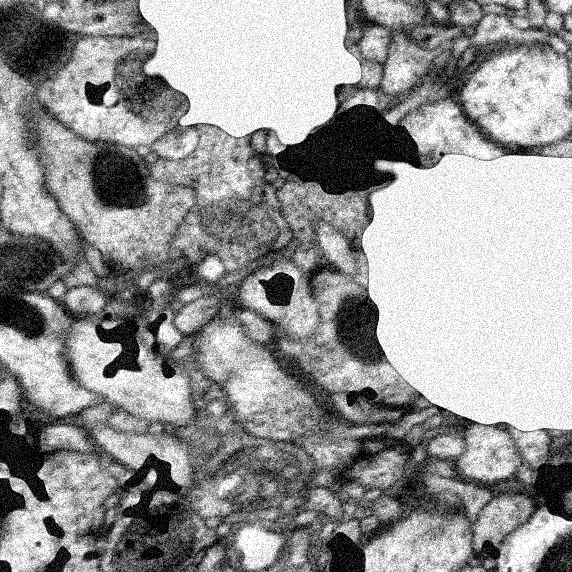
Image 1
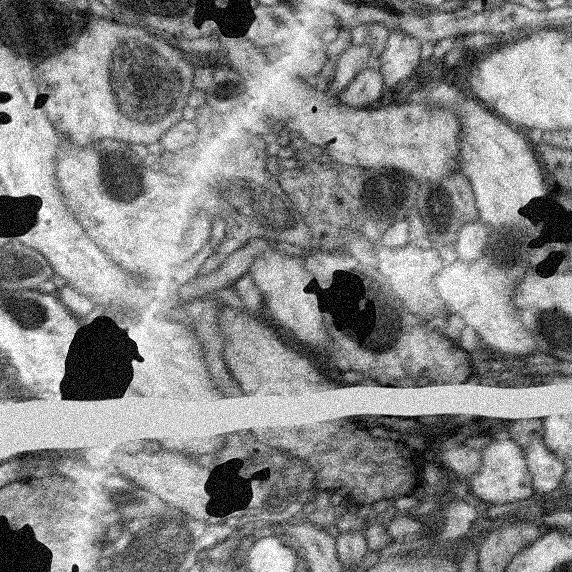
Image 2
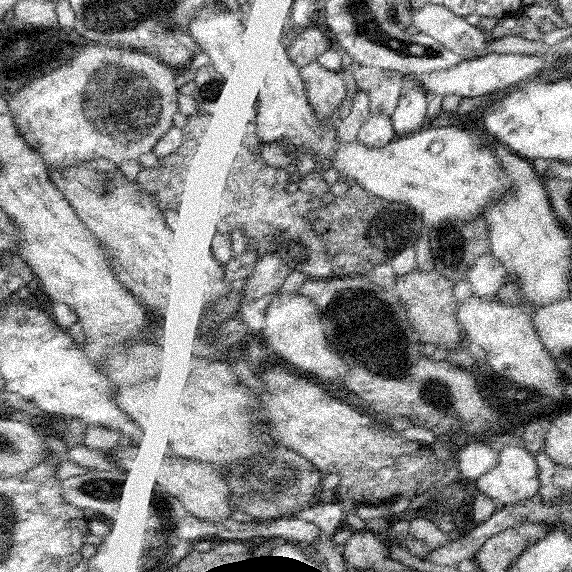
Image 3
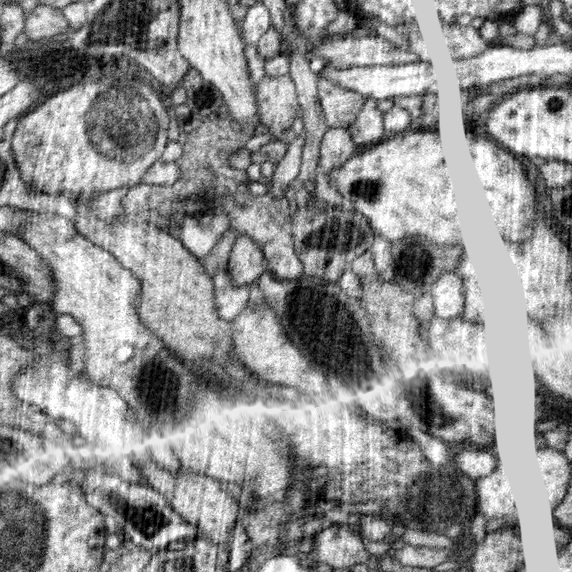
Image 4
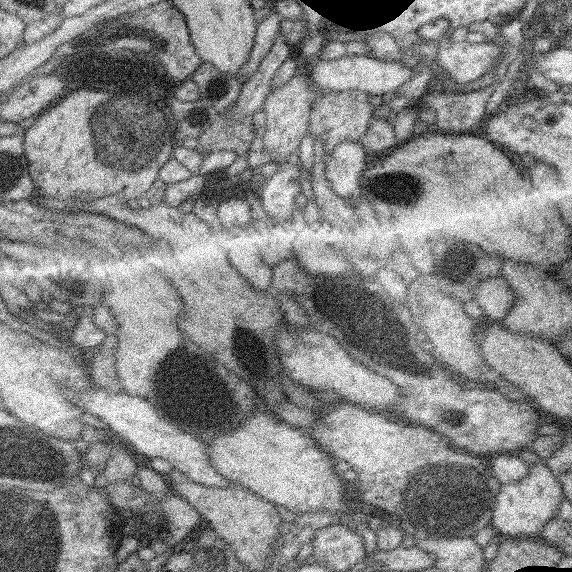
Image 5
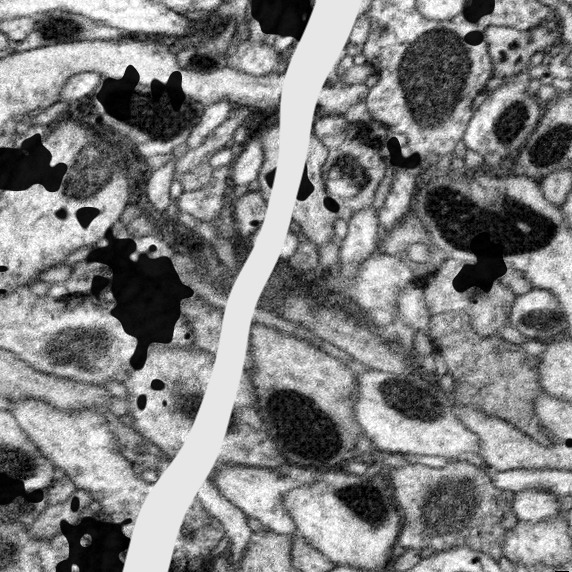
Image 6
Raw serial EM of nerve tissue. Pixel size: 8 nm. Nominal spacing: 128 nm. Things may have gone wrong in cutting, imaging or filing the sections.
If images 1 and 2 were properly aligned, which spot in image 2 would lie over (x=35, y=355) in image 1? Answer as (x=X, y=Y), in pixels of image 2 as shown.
(x=30, y=340)

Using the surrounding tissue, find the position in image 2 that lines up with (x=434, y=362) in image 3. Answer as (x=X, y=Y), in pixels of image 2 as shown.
(x=427, y=341)

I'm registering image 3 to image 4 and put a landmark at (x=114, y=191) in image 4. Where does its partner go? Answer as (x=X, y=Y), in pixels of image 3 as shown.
(x=112, y=180)

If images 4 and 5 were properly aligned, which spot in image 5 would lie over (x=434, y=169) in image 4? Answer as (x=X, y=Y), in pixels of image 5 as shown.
(x=446, y=166)

